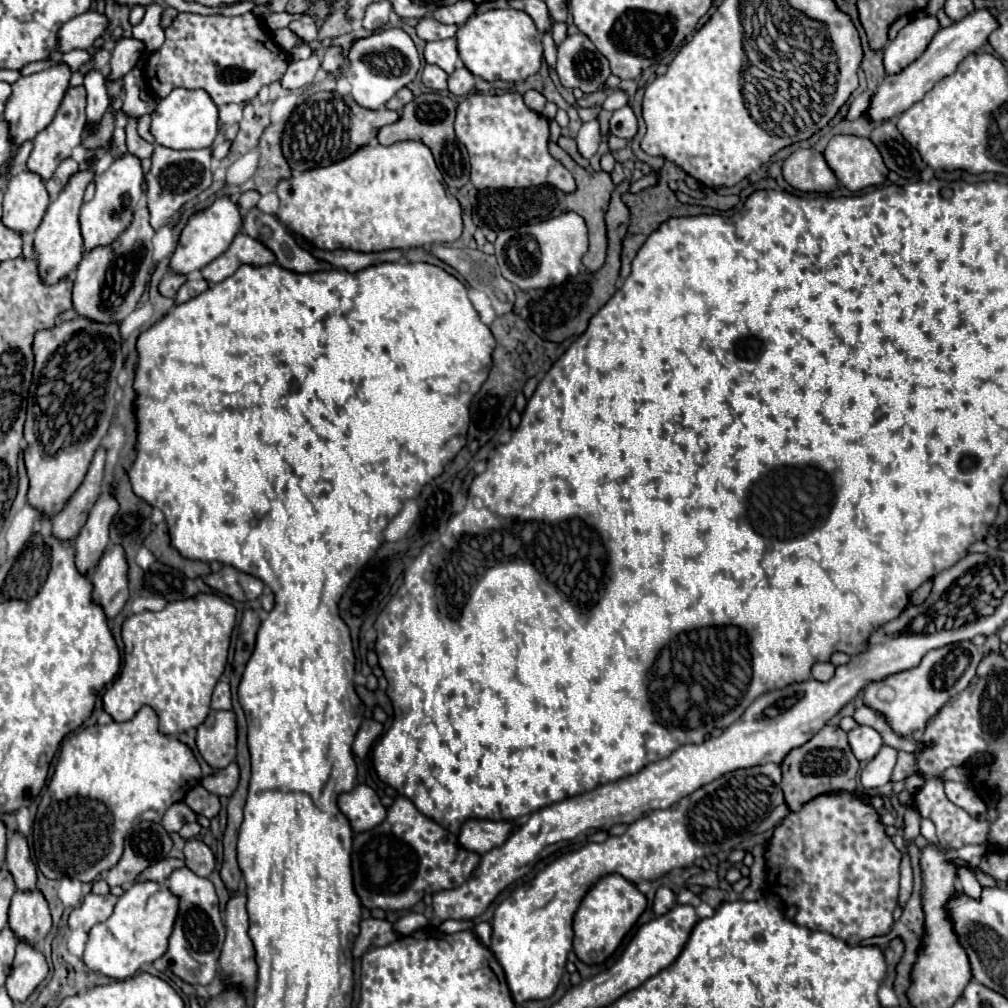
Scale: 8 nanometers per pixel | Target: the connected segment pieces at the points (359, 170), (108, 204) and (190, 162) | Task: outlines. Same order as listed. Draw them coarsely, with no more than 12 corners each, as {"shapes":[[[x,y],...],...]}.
{"shapes":[[[372,142],[280,180],[276,218],[318,250],[462,234],[430,148]],[[126,152],[96,178],[80,210],[86,248],[116,240],[142,196]],[[212,148],[152,154],[150,224],[212,184]]]}

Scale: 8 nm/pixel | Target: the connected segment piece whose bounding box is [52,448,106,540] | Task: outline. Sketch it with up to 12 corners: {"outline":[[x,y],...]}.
{"outline":[[106,450],[52,518],[54,536],[74,540],[100,496]]}

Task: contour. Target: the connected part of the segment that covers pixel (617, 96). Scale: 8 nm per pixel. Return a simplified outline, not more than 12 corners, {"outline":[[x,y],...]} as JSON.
{"outline":[[614,90],[604,100],[604,110],[618,110],[628,104],[624,90]]}

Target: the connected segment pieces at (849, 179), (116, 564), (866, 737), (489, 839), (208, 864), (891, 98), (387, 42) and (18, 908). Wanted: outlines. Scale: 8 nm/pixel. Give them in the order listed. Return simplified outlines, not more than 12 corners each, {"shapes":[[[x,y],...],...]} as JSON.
{"shapes":[[[834,136],[822,156],[850,192],[888,176],[868,138]],[[112,544],[92,574],[94,600],[112,620],[128,600],[128,560]],[[870,726],[848,732],[858,762],[872,760],[882,748],[882,736]],[[466,820],[458,846],[476,854],[504,844],[510,822]],[[186,840],[184,864],[198,876],[210,876],[216,862],[200,840]],[[994,10],[940,28],[926,52],[886,76],[870,120],[890,120],[956,72],[998,28]],[[400,28],[354,42],[346,78],[366,110],[414,80],[420,58]],[[16,890],[8,926],[38,944],[52,918],[44,894]]]}

